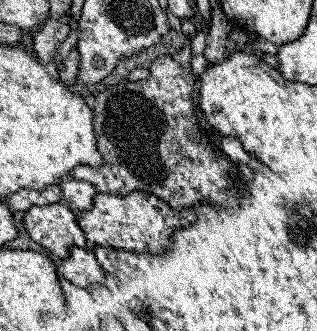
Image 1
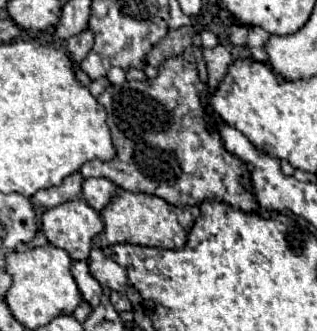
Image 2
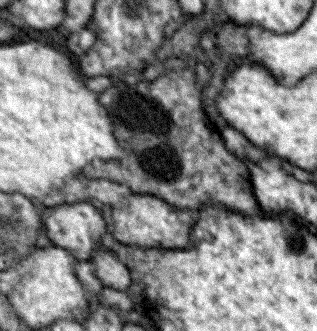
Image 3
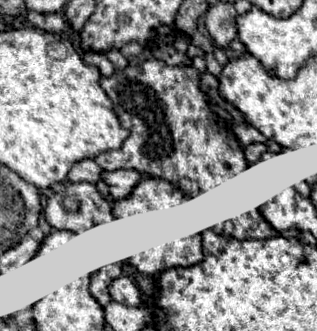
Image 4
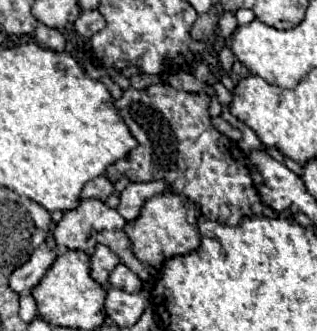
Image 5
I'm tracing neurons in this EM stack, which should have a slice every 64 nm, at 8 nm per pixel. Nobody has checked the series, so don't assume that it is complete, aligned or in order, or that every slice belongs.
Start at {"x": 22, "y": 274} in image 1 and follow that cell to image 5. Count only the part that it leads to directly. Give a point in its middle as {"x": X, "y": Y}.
{"x": 66, "y": 296}

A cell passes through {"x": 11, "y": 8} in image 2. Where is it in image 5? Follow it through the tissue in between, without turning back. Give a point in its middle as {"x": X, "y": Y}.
{"x": 58, "y": 8}

